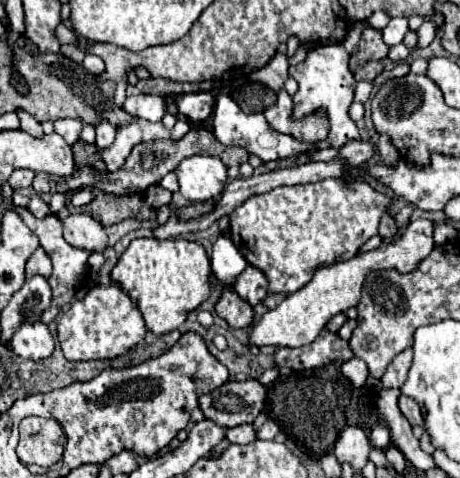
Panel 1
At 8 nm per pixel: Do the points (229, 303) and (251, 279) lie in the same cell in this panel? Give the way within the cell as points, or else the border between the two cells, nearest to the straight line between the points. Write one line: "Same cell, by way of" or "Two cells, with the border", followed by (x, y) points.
Two cells, with the border (229, 287), (233, 288), (241, 299), (244, 299), (249, 305), (253, 306)

